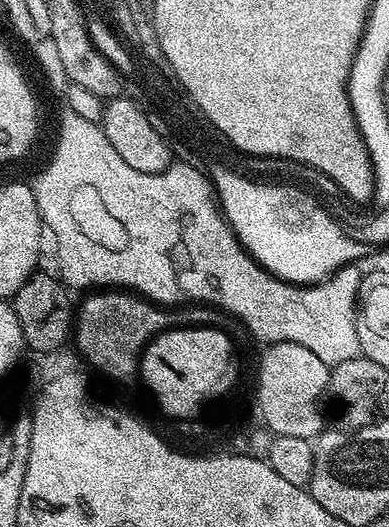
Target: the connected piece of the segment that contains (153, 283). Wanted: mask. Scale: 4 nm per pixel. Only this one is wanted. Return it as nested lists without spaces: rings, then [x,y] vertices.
[[[66,114],[66,117],[62,120],[62,129],[58,132],[58,149],[55,150],[50,165],[39,174],[38,181],[33,181],[32,184],[34,200],[38,203],[38,210],[45,227],[48,229],[49,235],[51,232],[54,235],[55,242],[58,243],[58,260],[62,263],[61,279],[71,289],[90,288],[86,290],[94,290],[99,286],[113,286],[118,290],[133,290],[135,293],[145,296],[148,300],[171,306],[182,304],[185,300],[199,300],[197,302],[199,305],[213,306],[223,312],[245,316],[250,327],[254,328],[255,332],[259,332],[262,336],[268,338],[271,343],[284,339],[301,340],[303,346],[308,346],[308,350],[312,350],[312,354],[316,354],[316,358],[320,358],[320,362],[324,362],[328,366],[348,362],[348,358],[359,355],[358,331],[356,330],[354,314],[356,301],[359,299],[358,286],[362,282],[363,273],[357,272],[357,267],[347,266],[338,269],[333,276],[309,286],[299,286],[285,280],[279,280],[277,276],[267,272],[242,247],[241,240],[234,235],[233,228],[230,227],[225,215],[220,211],[220,204],[216,199],[211,177],[205,176],[196,167],[198,166],[190,162],[174,162],[171,163],[169,168],[165,168],[164,171],[156,174],[144,174],[140,170],[132,170],[132,166],[128,166],[128,162],[124,162],[124,158],[120,158],[120,154],[116,154],[112,142],[108,142],[108,138],[102,133],[101,127],[97,123],[85,121],[84,118],[73,114]]]

